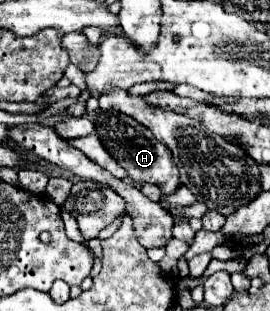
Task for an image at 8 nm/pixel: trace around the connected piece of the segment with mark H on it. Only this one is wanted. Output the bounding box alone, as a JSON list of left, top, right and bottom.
[95,111,181,195]

